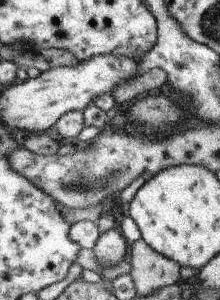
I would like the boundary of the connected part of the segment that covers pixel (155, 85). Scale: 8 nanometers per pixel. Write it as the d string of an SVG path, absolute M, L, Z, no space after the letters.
M156 66L115 88L112 97L119 107L123 102L132 101L142 93L154 93L154 91L162 89L167 81L166 73Z

